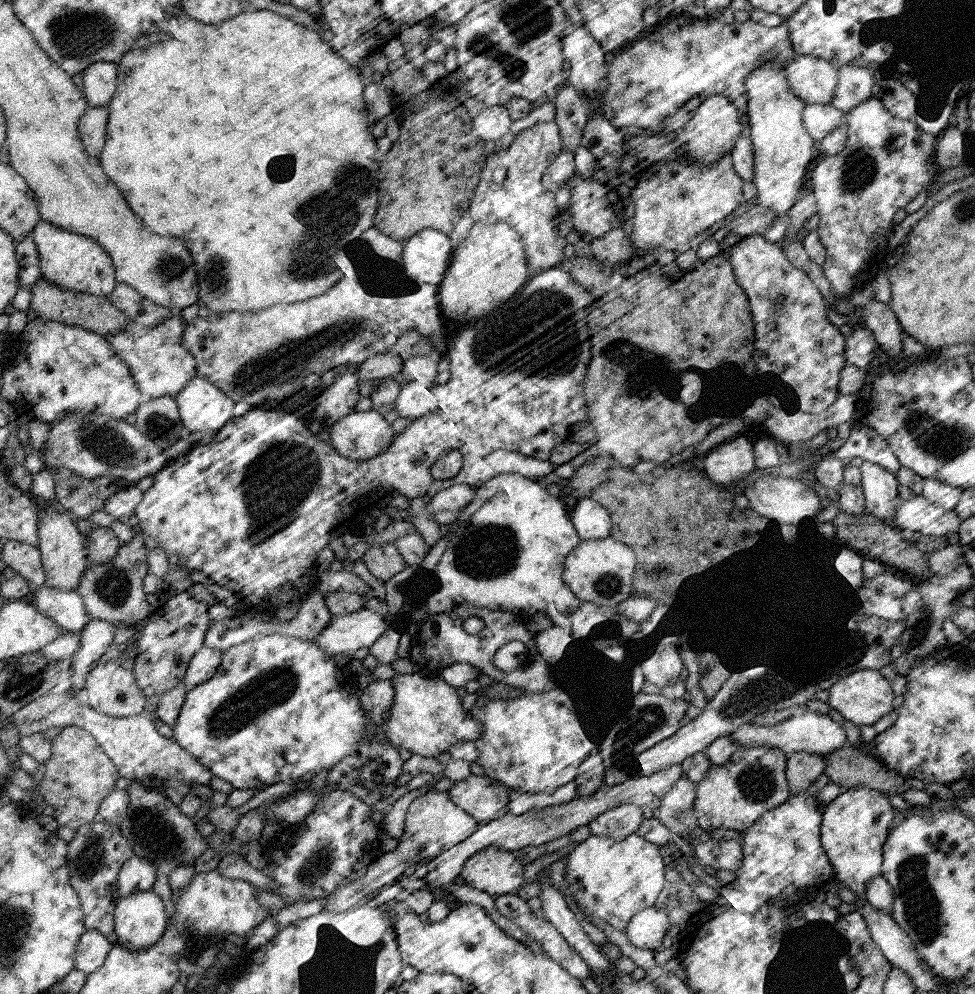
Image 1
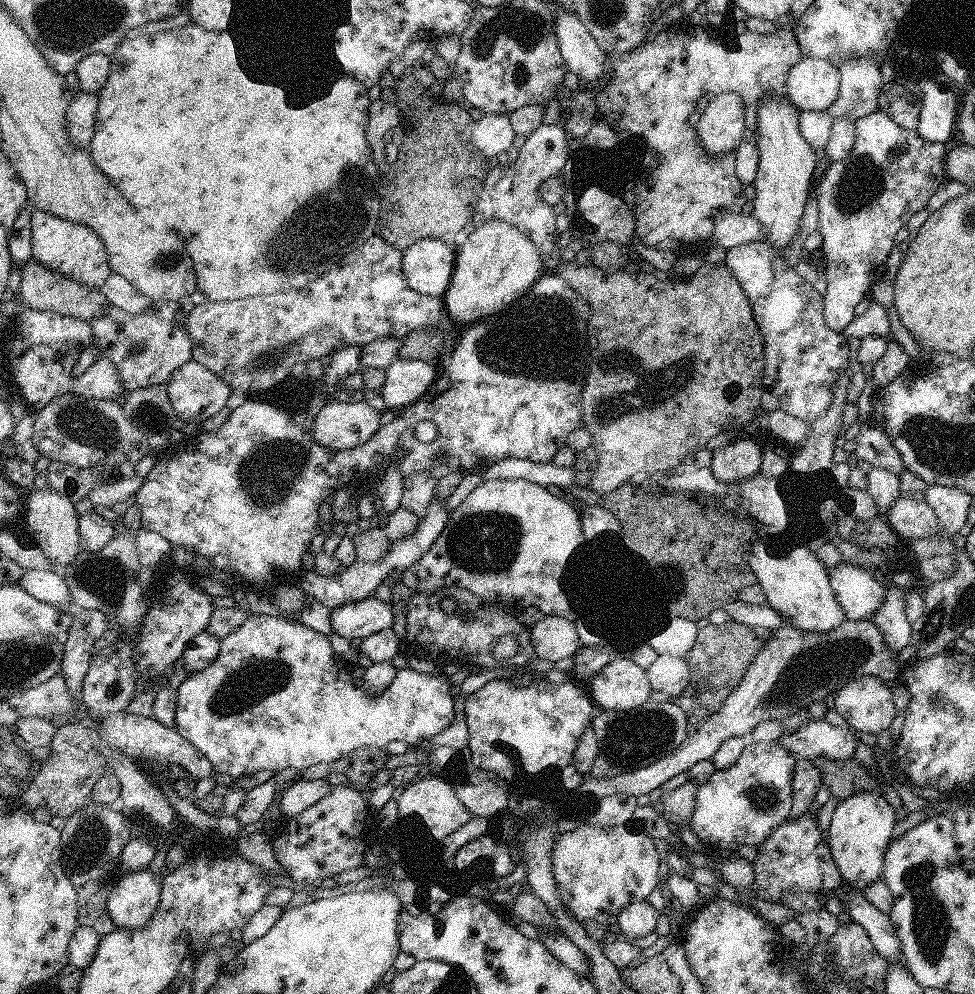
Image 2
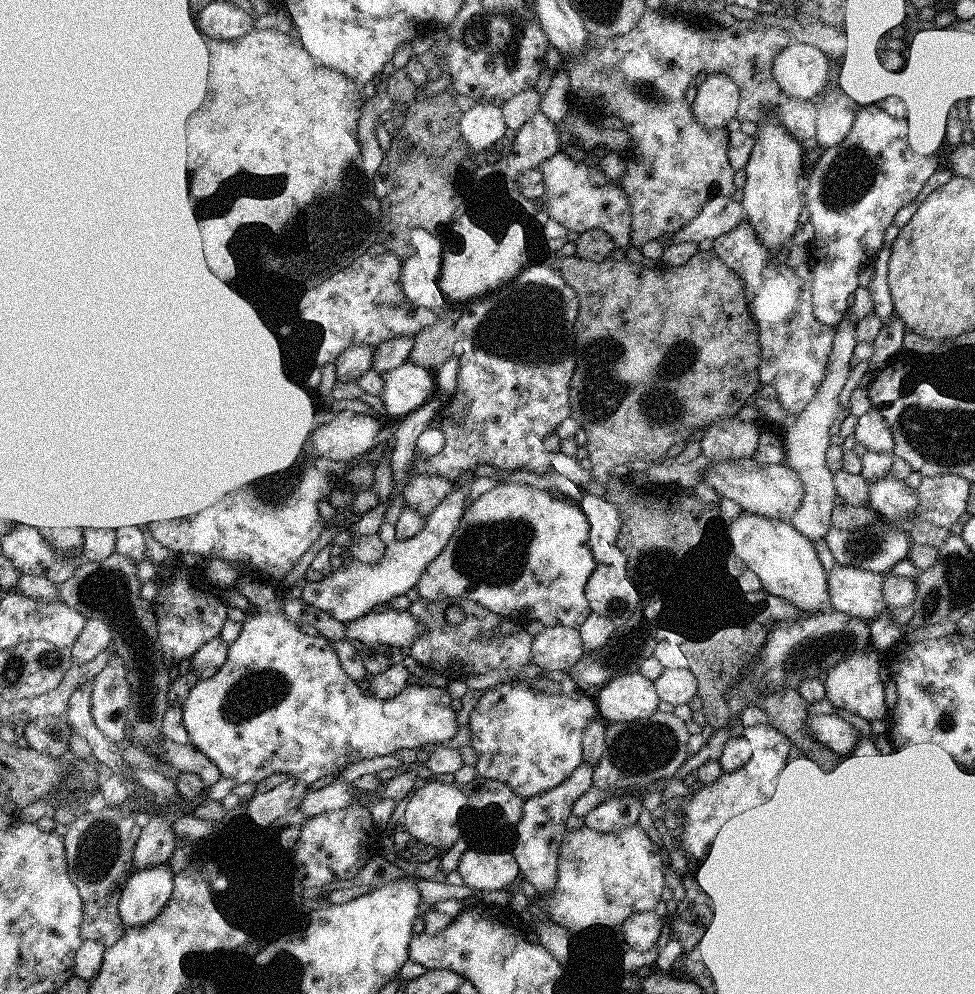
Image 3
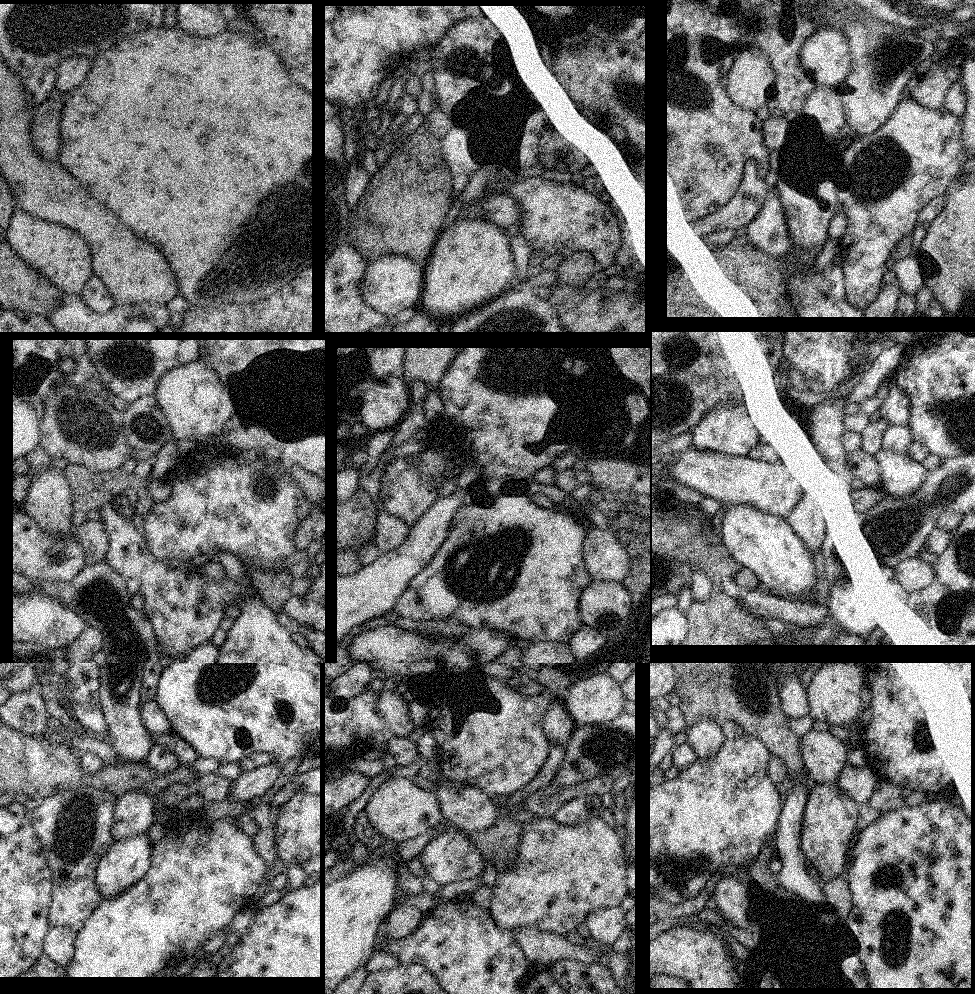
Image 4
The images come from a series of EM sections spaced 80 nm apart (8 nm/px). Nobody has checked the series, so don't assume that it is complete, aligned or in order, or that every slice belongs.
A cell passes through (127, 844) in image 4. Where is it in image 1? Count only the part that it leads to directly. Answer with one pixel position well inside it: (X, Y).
(141, 918)

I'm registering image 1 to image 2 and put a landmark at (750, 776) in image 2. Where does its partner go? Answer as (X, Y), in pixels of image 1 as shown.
(744, 767)

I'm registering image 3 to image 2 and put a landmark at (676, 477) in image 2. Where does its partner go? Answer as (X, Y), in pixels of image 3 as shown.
(670, 467)

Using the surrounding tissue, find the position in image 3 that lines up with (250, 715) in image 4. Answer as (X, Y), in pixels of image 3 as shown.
(278, 731)

